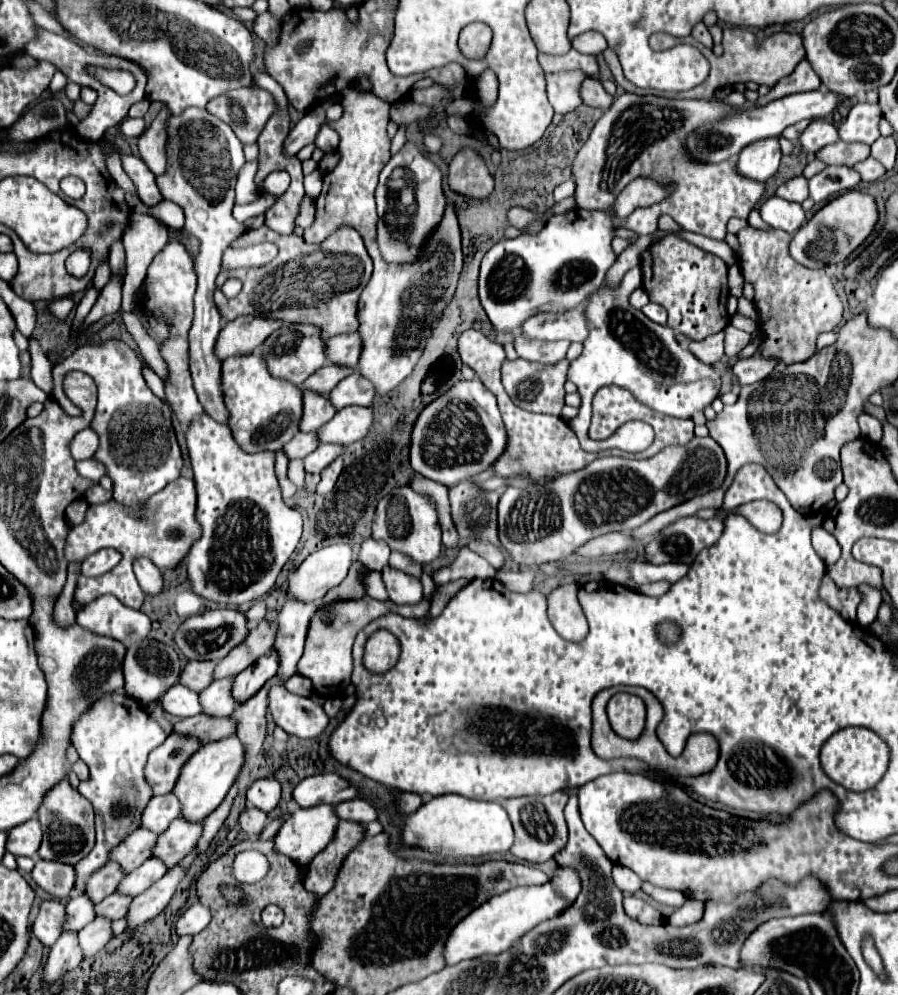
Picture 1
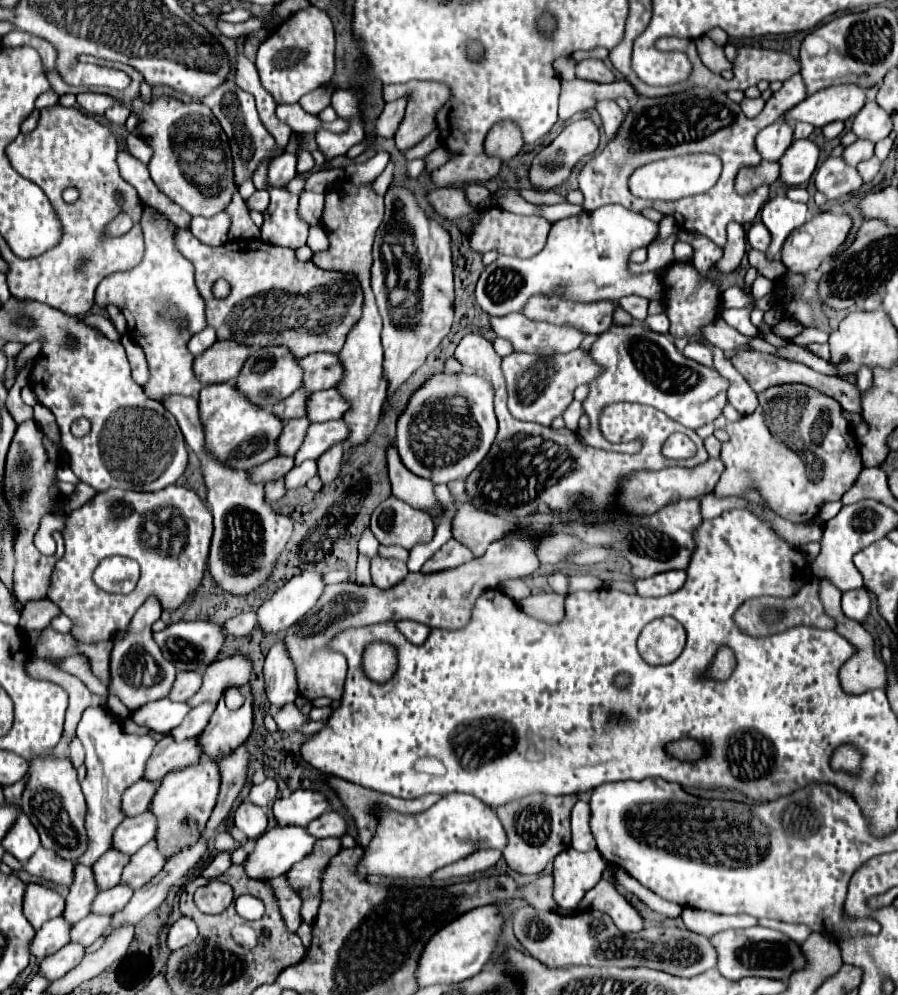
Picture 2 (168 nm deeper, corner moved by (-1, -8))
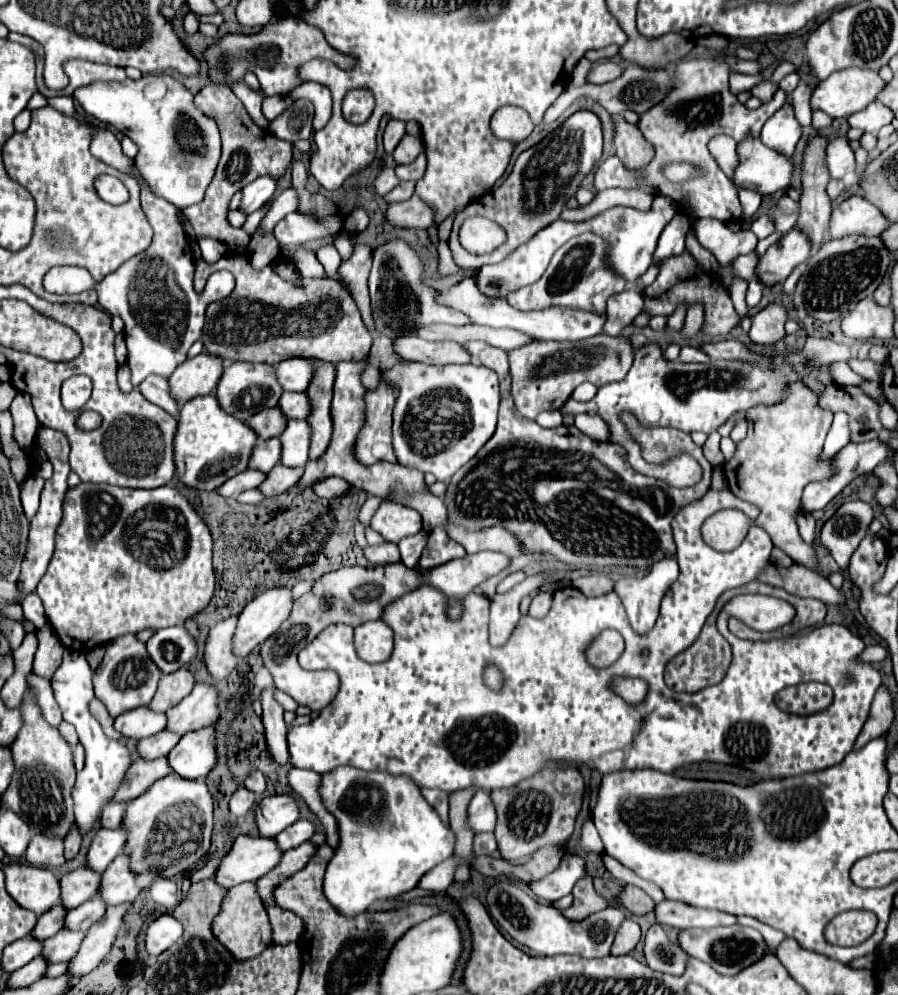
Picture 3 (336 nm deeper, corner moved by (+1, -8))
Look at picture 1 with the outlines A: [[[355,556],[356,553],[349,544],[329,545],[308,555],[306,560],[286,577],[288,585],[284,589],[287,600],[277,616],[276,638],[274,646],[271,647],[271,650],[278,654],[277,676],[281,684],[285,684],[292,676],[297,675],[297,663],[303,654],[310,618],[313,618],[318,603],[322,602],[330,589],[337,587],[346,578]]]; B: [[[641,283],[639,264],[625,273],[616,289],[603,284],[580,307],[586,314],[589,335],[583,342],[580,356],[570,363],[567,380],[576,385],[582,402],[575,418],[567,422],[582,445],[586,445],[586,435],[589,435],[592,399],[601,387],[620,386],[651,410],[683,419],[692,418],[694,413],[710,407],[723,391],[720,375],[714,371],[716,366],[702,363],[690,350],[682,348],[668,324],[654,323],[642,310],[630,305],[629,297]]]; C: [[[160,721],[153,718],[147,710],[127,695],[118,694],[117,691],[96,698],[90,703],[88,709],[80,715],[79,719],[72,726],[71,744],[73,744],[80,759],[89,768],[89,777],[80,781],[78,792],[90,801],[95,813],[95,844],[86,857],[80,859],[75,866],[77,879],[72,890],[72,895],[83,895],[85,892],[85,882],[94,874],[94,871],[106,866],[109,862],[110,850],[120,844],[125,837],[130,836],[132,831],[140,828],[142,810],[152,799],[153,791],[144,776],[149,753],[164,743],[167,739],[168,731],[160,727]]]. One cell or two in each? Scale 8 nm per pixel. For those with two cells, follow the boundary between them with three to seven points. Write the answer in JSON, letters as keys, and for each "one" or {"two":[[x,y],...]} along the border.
{"A":{"two":[[287,598],[291,597],[302,602],[317,603]]},"B":"one","C":"one"}

